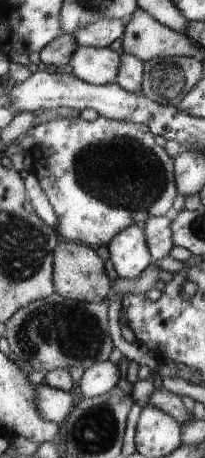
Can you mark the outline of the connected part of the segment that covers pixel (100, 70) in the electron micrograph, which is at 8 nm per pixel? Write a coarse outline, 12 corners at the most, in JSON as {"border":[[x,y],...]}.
{"border":[[78,46],[67,70],[91,84],[113,82],[120,56]]}

